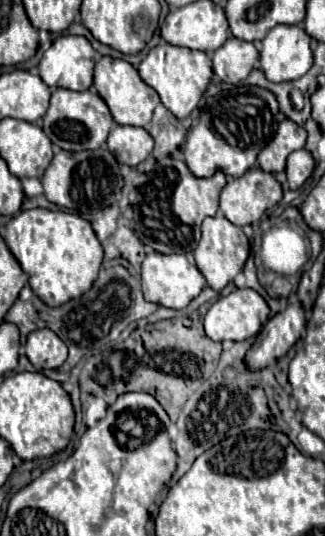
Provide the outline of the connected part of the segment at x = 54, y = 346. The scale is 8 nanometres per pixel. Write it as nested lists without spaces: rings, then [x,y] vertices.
[[[50,329],[32,331],[28,335],[24,349],[26,349],[26,357],[36,369],[58,369],[68,357],[66,345]]]

